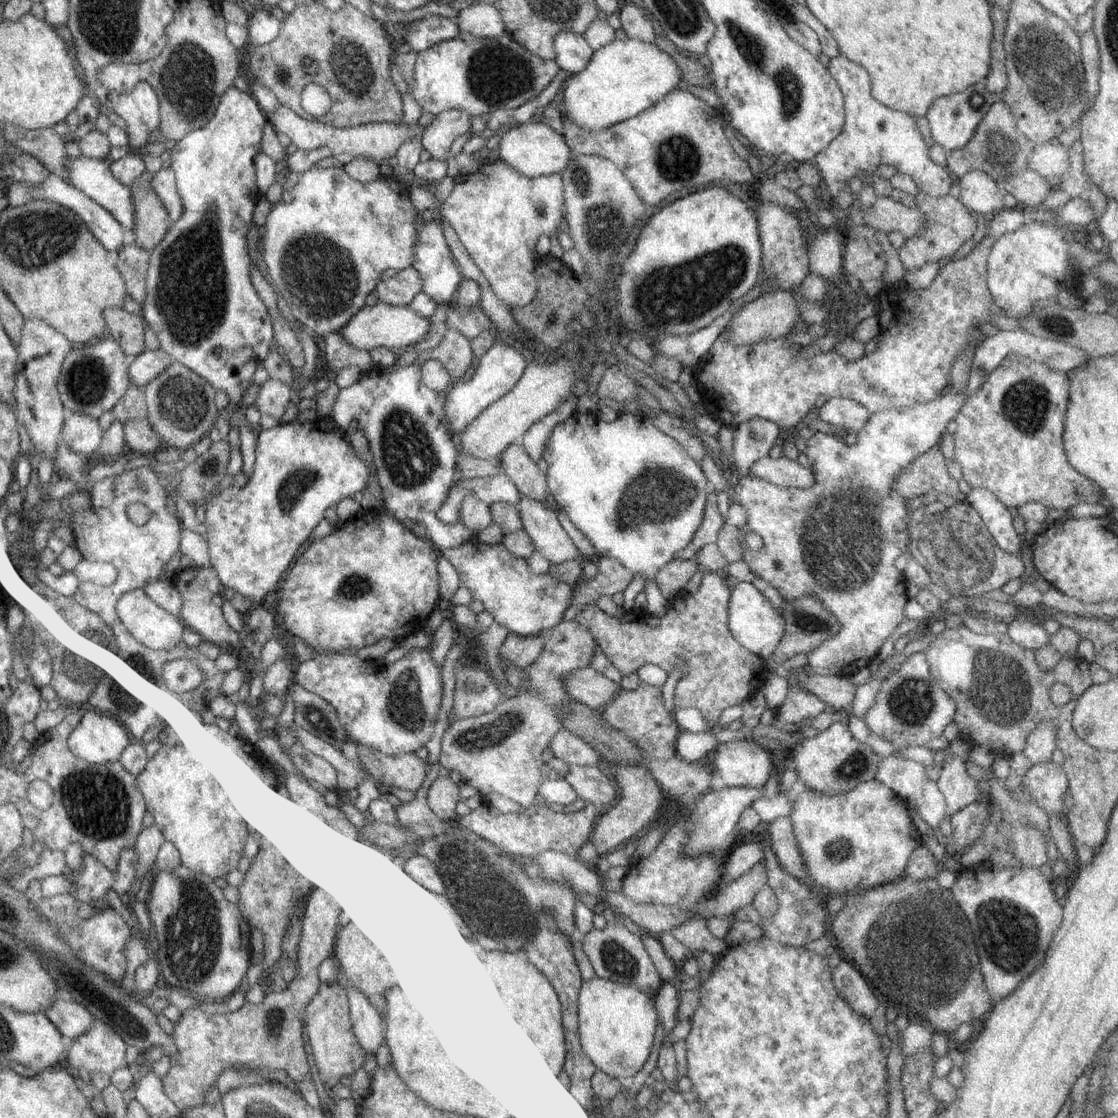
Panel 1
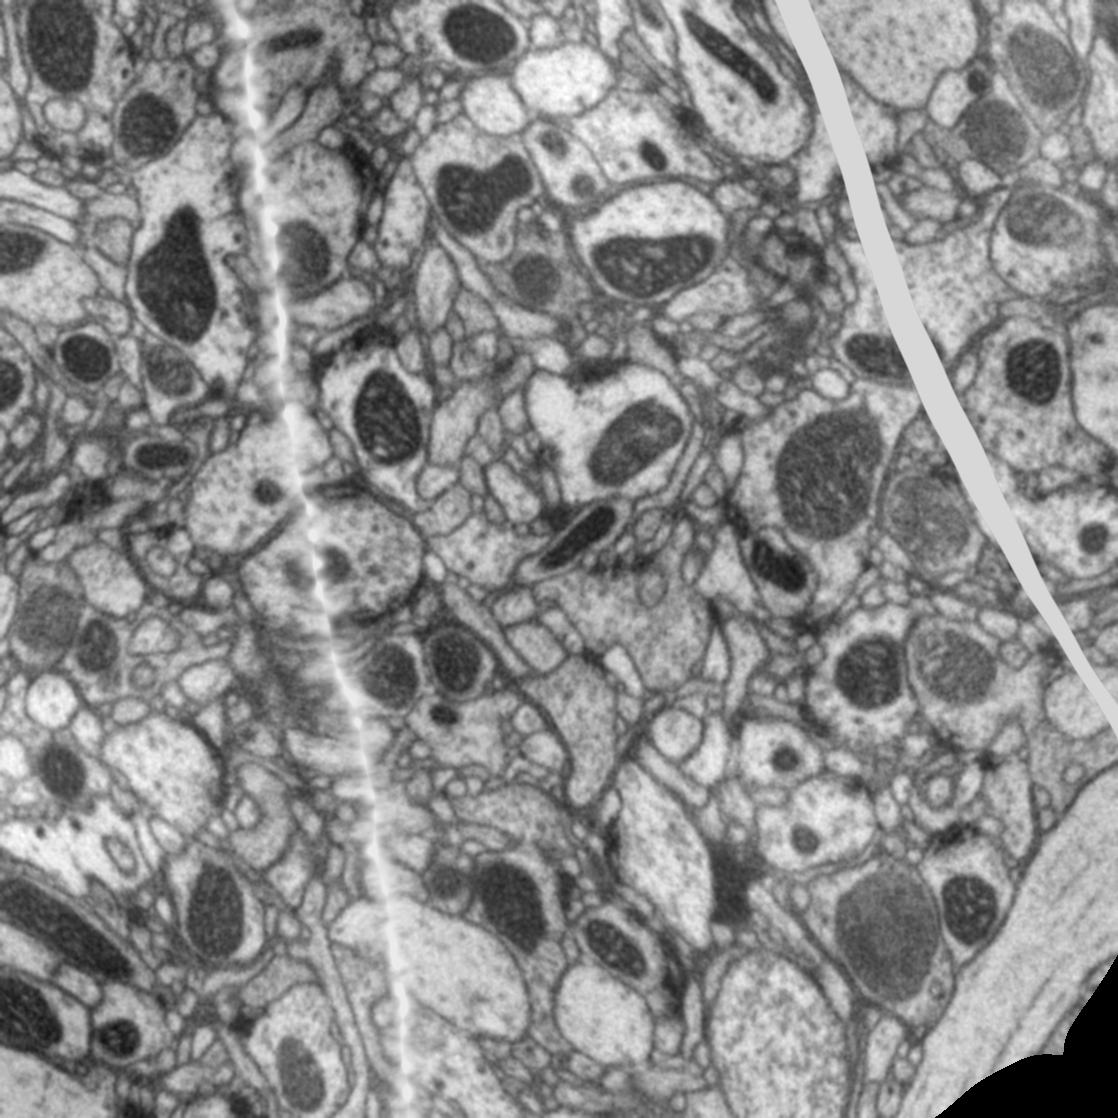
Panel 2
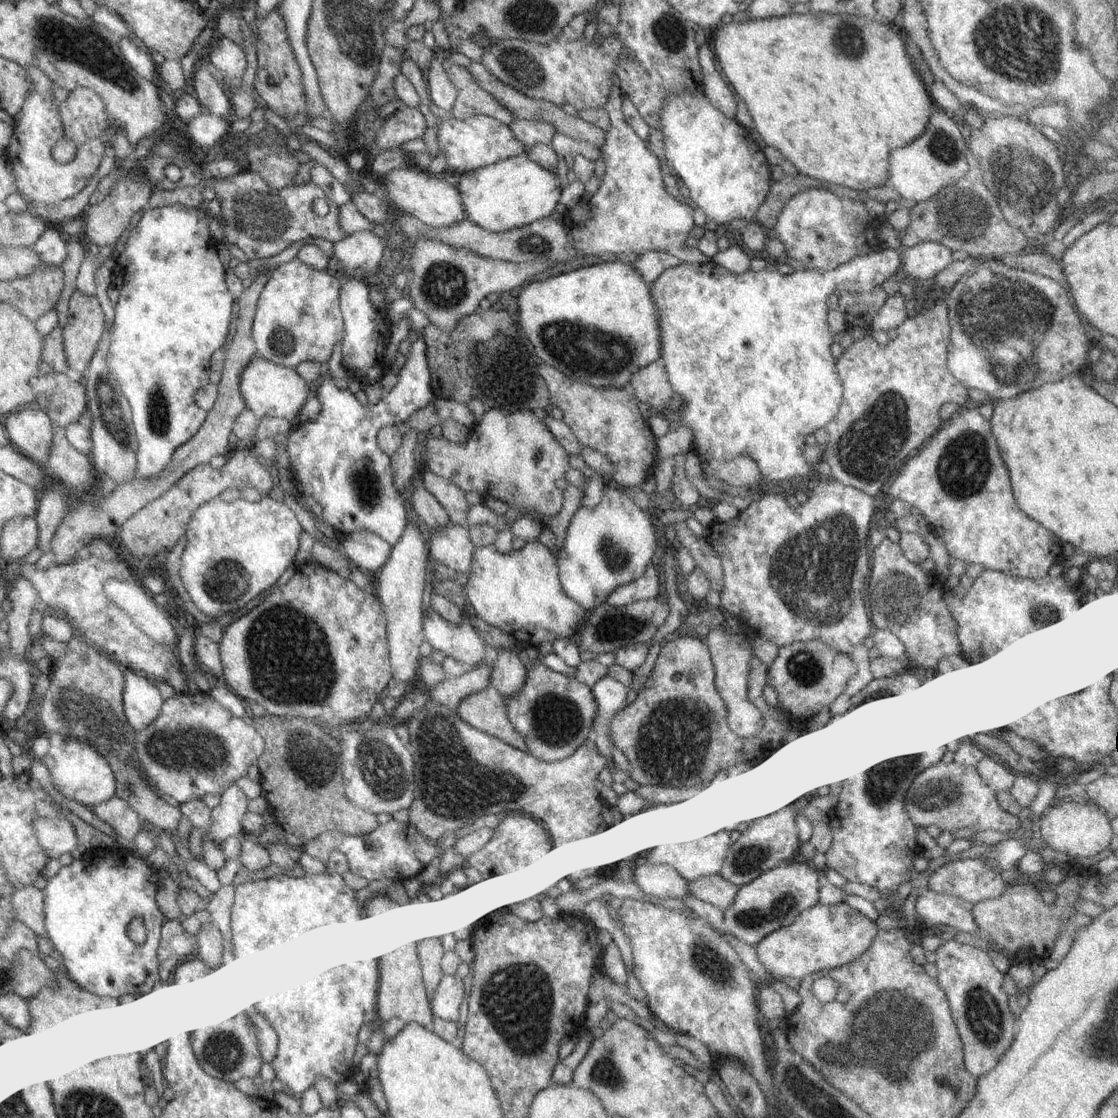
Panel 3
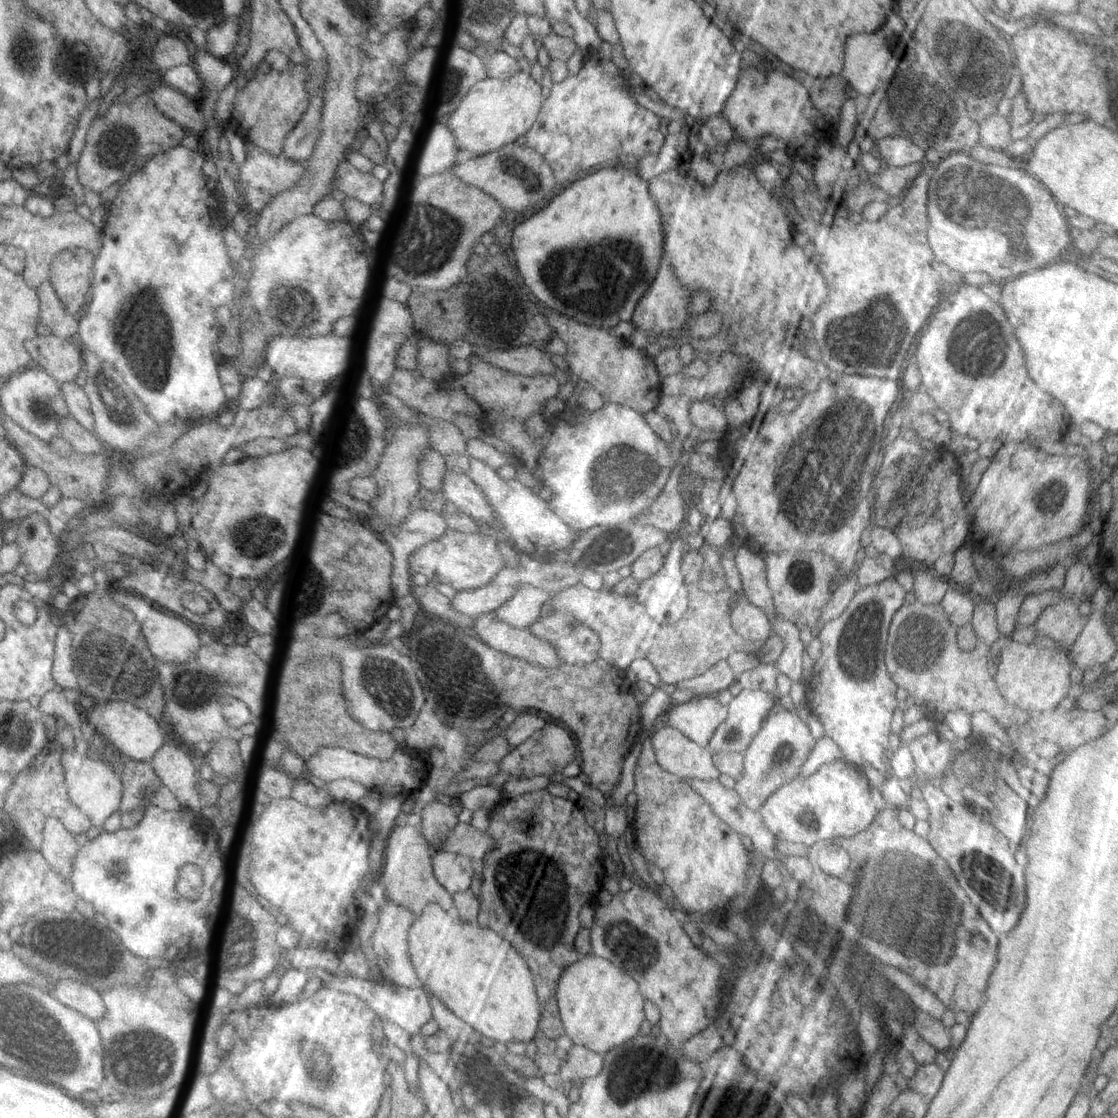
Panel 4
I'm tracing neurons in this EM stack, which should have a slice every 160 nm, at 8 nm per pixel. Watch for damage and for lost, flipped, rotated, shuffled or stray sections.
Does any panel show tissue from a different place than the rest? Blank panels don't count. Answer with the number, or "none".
none

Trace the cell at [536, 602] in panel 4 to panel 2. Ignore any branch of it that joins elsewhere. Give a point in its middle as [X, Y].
[519, 605]

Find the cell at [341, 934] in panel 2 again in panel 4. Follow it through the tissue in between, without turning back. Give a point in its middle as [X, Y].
[390, 942]

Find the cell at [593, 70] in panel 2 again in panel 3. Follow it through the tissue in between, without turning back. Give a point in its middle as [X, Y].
[502, 197]

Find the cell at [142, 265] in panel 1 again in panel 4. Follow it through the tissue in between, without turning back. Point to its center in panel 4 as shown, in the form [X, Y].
[56, 318]

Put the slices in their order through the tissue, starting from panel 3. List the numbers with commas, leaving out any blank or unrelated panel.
3, 4, 2, 1

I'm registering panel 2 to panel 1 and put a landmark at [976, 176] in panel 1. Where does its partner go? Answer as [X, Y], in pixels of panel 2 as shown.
[966, 158]

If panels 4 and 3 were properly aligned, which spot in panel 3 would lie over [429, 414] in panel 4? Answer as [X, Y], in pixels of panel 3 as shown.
[445, 475]

